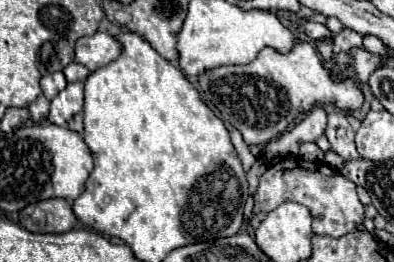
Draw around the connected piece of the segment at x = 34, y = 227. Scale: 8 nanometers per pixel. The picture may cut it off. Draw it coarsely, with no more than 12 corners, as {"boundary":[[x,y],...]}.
{"boundary":[[67,200],[29,204],[19,222],[29,232],[63,234],[77,218]]}

